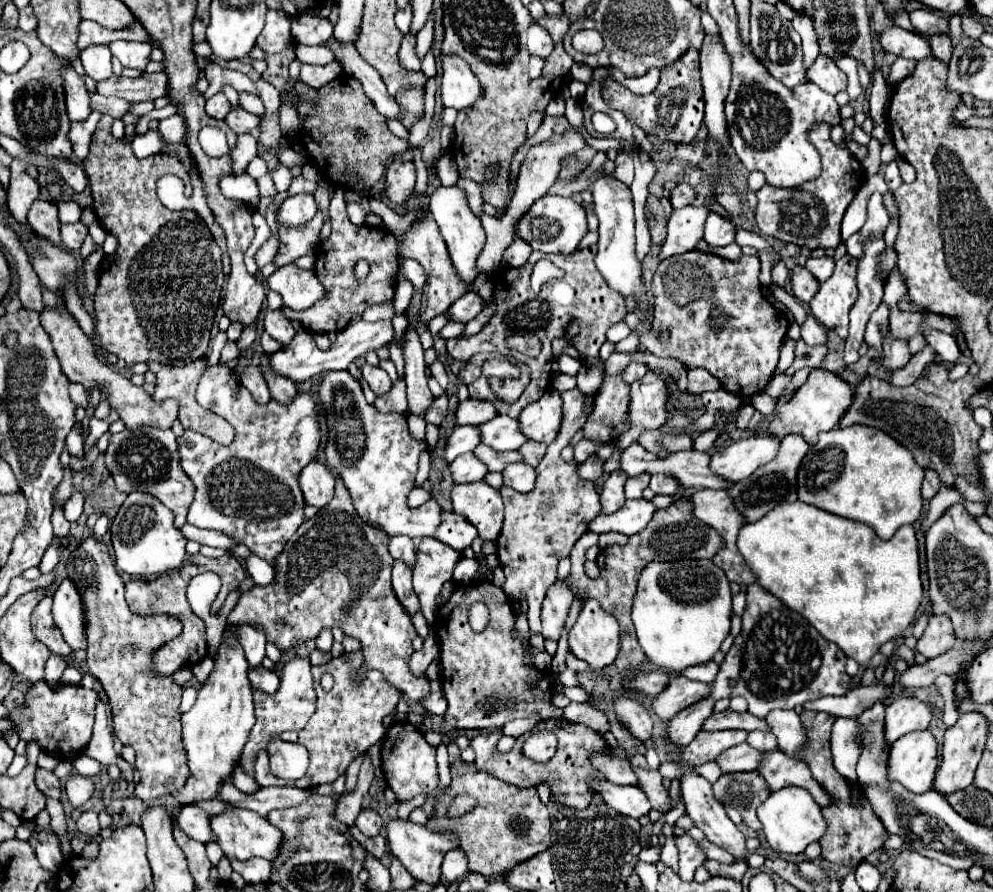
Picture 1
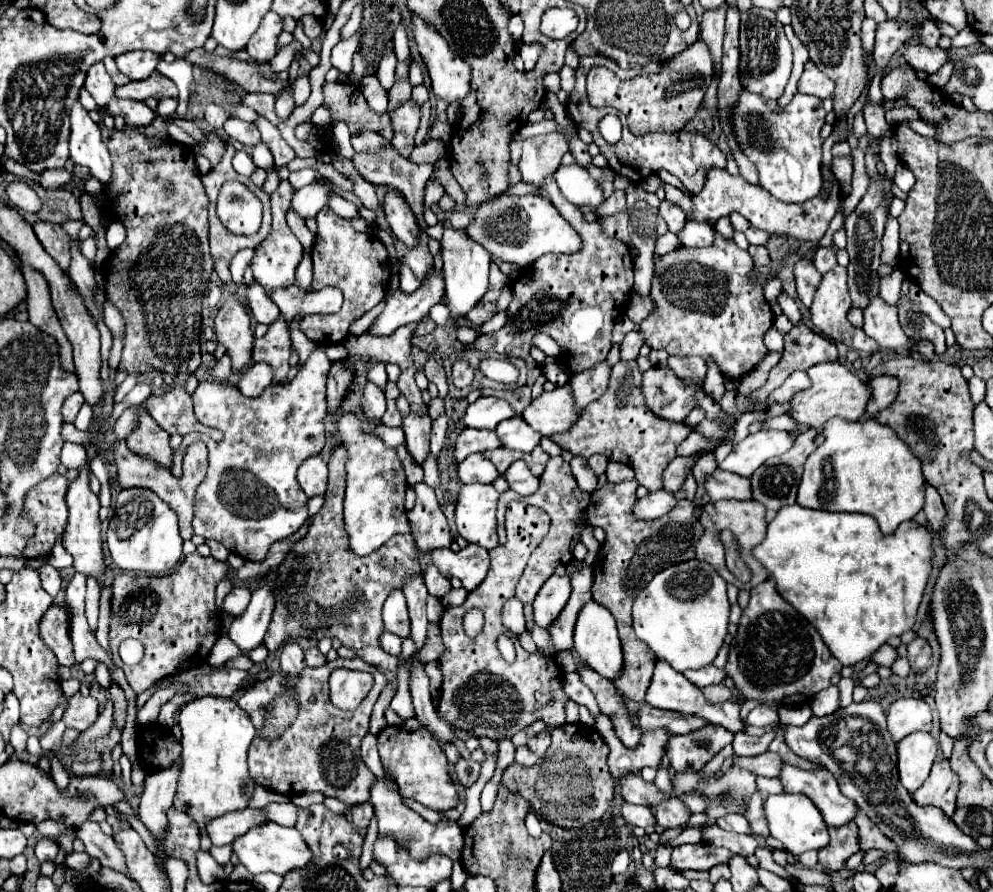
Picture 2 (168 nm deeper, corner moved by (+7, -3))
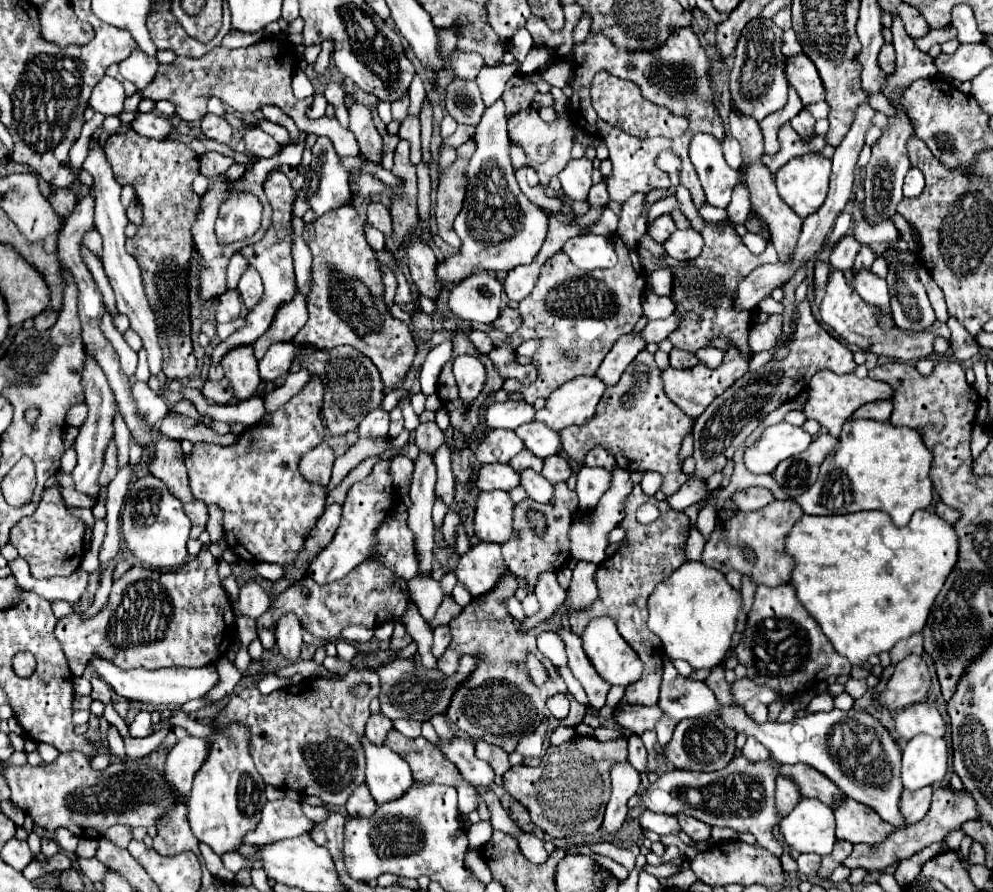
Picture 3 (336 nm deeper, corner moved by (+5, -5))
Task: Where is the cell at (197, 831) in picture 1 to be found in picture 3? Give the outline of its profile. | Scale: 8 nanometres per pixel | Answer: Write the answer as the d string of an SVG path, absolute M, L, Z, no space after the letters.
M282 797L278 801L268 801L262 809L262 821L254 833L246 835L246 843L252 845L268 845L280 839L298 837L310 833L314 829L314 821L310 821L300 807L300 801L292 801Z

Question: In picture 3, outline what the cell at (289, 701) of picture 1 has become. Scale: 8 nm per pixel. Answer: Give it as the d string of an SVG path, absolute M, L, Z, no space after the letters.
M286 613L280 617L276 625L276 645L280 653L290 661L300 659L300 649L302 649L302 625L294 613Z

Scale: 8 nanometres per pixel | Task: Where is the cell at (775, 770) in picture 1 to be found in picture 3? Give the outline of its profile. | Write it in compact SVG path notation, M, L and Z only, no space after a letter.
M846 797L846 805L834 809L836 815L836 837L850 843L878 845L890 833L896 831L892 823L886 823L874 809Z

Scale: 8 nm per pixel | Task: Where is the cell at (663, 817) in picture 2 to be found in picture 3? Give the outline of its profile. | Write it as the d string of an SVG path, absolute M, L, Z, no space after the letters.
M678 813L676 817L678 817L680 825L682 825L682 831L684 831L684 833L688 833L694 841L700 841L700 839L702 839L702 841L706 841L706 839L710 837L710 831L712 831L712 827L710 827L710 825L702 823L702 821L694 819L694 817L686 817L684 813Z

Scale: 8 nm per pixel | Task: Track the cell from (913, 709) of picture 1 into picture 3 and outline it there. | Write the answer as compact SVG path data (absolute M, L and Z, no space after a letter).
M916 703L896 715L896 733L906 741L918 733L926 733L932 737L944 737L946 721L936 707L928 703Z

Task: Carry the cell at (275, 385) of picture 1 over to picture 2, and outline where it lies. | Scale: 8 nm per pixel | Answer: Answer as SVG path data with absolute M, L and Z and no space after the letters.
M280 317L280 321L272 323L272 327L268 329L268 333L262 339L254 341L252 361L268 363L272 367L272 373L274 373L274 383L284 383L286 375L290 371L288 343L292 343L292 341L290 341L288 329L284 327L282 317Z

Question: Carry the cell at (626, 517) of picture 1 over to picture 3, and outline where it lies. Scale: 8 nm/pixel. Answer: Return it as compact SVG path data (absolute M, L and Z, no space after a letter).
M690 477L690 479L682 485L682 489L678 489L678 493L670 495L666 501L668 501L668 505L670 505L672 509L684 511L686 507L690 507L690 505L706 499L708 495L710 495L710 491L708 491L708 487L706 487L706 479Z

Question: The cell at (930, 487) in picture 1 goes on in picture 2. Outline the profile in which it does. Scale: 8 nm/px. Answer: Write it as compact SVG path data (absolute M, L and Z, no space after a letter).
M926 483L926 503L924 503L924 513L926 513L926 519L930 521L932 529L934 531L940 531L942 525L944 525L944 517L946 517L946 507L938 495L938 491Z

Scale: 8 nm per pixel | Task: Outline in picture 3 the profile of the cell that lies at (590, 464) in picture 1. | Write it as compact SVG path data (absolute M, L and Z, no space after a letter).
M596 445L596 447L586 455L584 463L586 463L588 467L604 467L604 469L612 469L612 467L616 465L614 455L608 453L602 445Z

